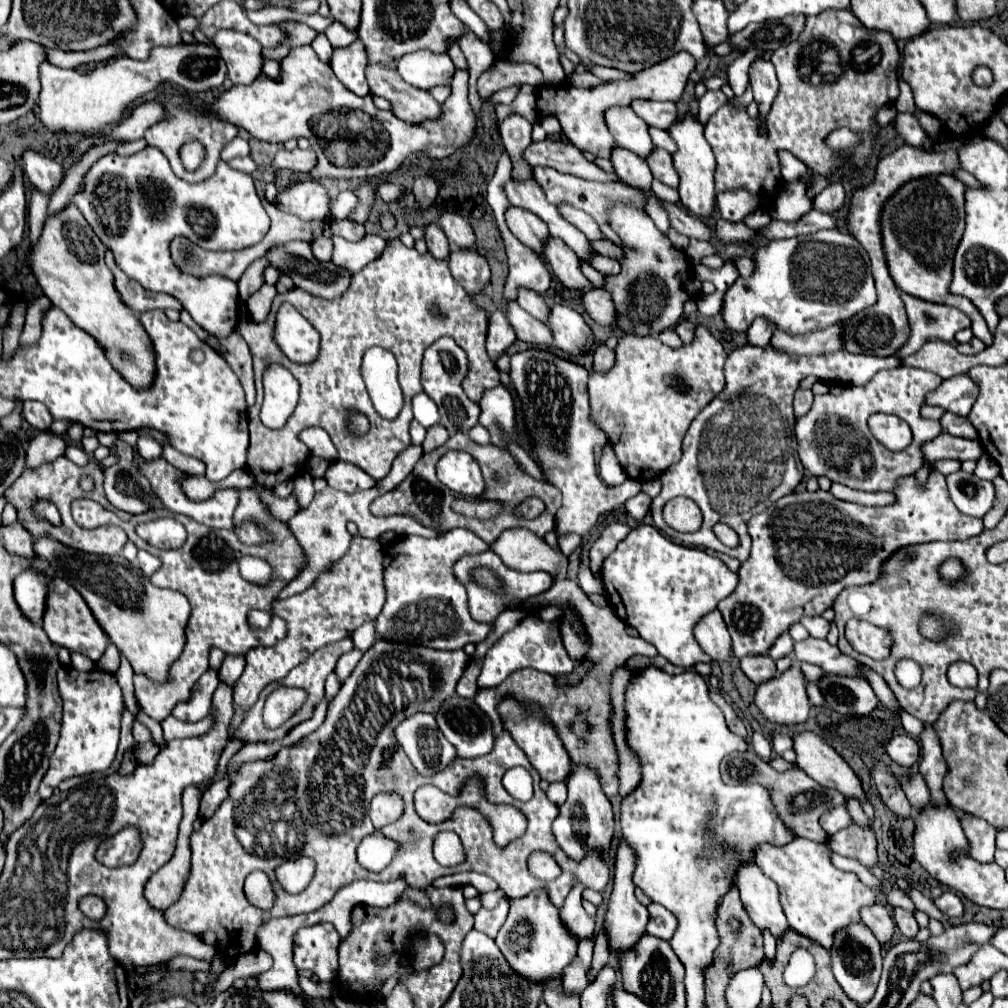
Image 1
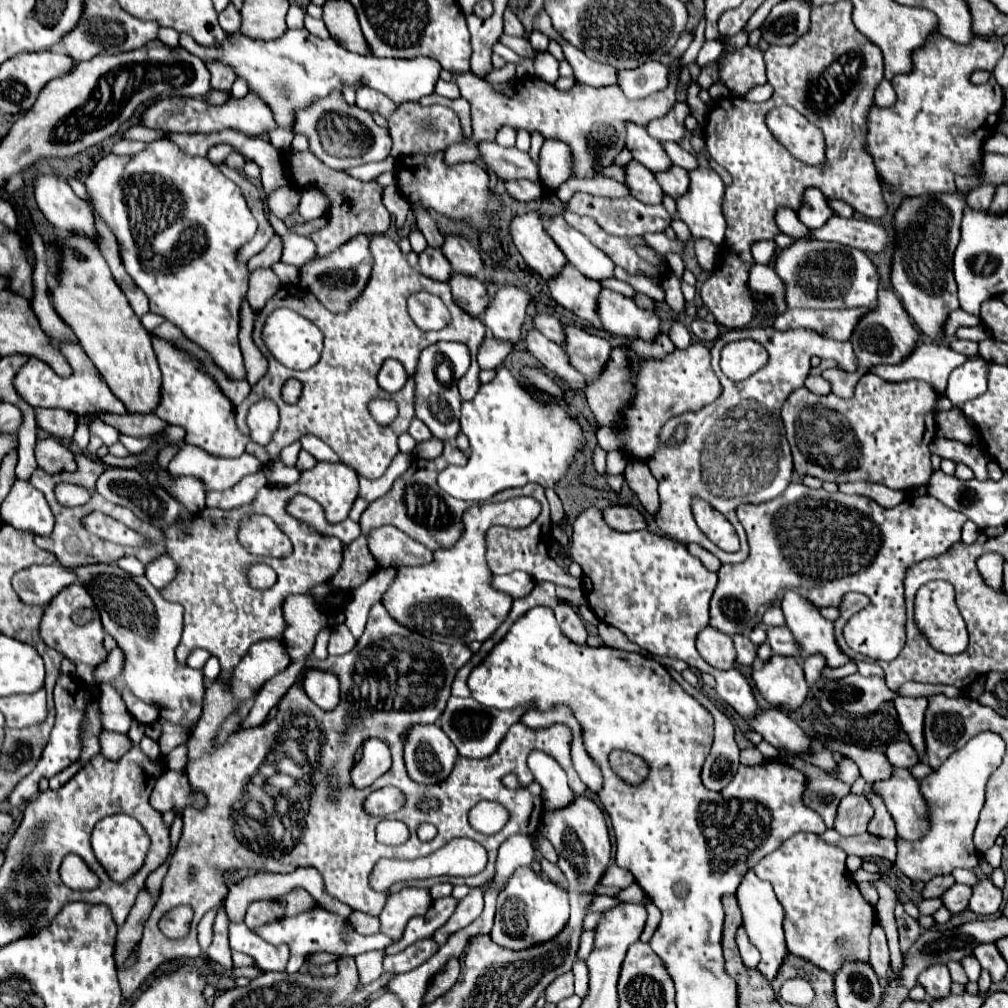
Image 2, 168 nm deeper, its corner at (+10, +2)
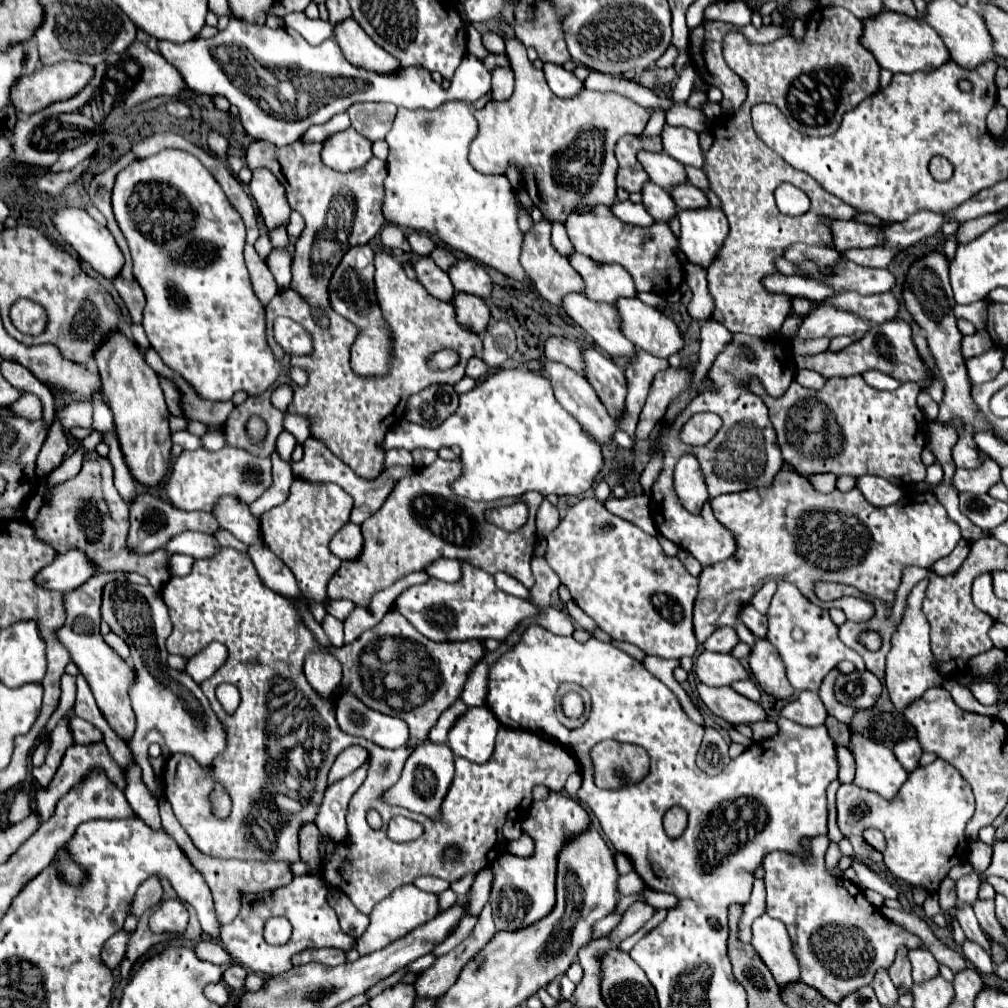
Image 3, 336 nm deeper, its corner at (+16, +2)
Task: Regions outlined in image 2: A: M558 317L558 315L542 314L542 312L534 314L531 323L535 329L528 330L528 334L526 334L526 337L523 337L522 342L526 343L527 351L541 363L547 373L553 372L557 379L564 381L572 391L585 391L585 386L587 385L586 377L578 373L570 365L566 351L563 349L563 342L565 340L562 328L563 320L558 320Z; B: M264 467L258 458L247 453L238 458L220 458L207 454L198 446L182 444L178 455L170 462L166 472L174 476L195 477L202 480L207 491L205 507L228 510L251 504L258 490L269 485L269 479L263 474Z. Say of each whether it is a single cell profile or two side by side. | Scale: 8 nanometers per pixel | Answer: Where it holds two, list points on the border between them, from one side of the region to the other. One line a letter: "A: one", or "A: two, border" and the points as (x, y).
A: two, border (535, 329), (549, 338), (562, 345)
B: two, border (262, 471), (248, 473), (228, 488), (207, 492)

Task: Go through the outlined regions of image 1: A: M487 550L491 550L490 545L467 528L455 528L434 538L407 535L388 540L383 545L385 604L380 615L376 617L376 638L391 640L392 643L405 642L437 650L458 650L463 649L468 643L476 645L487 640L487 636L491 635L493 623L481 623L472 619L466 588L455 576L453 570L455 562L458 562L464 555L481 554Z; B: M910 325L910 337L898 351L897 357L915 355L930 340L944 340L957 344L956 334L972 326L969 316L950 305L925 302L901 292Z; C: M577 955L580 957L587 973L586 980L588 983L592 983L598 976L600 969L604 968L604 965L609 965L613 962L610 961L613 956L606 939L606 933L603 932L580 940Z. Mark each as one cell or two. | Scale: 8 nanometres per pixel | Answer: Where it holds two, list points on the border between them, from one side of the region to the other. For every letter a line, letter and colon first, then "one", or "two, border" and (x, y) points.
A: one
B: one
C: two, border (595, 936), (591, 962), (586, 971)

